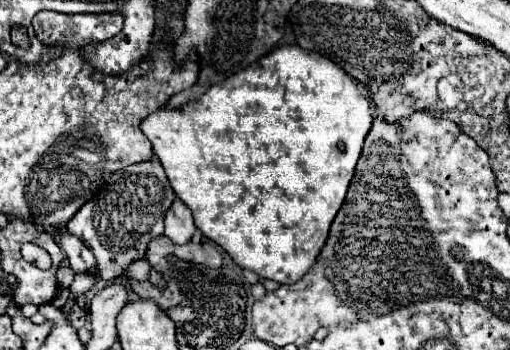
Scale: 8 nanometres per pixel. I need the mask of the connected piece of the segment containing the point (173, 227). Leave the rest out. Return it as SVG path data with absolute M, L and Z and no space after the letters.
M174 199L172 207L168 209L166 213L166 219L164 219L164 225L166 225L166 231L164 235L182 245L182 243L188 243L196 231L196 225L194 225L194 219L192 219L192 213L188 207L182 205L180 199Z

